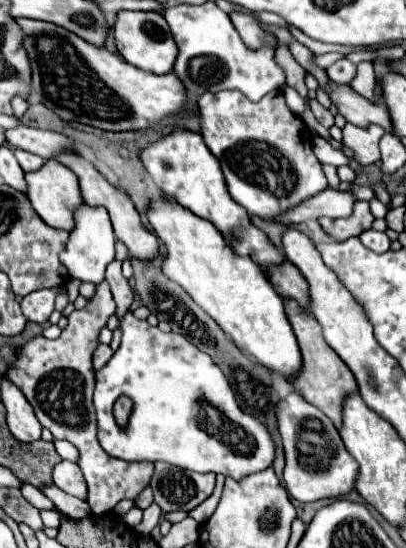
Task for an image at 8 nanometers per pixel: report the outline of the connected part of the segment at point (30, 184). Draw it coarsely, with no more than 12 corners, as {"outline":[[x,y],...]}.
{"outline":[[57,160],[27,172],[41,220],[71,230],[81,204],[77,176]]}

